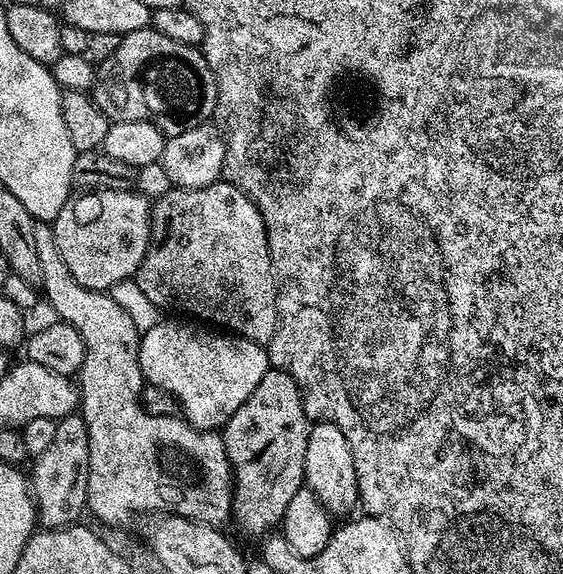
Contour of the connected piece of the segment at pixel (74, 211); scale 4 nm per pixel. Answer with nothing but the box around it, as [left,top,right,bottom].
[53,189,152,292]

